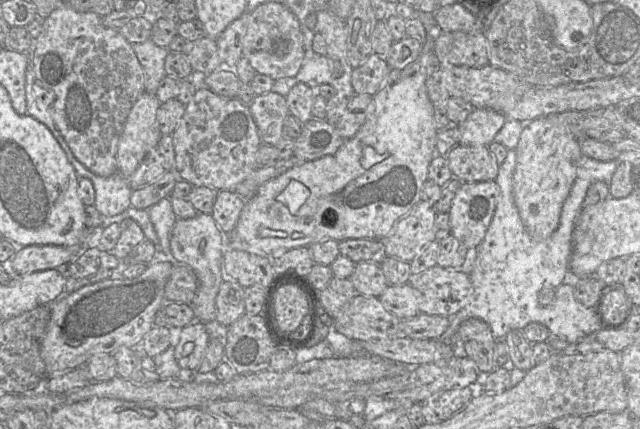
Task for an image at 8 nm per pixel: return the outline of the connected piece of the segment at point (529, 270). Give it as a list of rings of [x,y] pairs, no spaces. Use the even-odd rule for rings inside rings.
[[[513,149],[508,150],[506,158],[500,164],[498,175],[497,175],[496,179],[494,180],[497,183],[497,185],[499,186],[499,190],[500,190],[496,212],[495,212],[495,215],[494,215],[494,217],[493,217],[493,219],[488,227],[488,230],[486,232],[484,239],[482,240],[480,245],[475,250],[474,263],[472,265],[470,272],[469,272],[469,276],[470,276],[470,279],[471,279],[471,282],[473,285],[472,297],[470,299],[469,303],[460,312],[458,312],[455,316],[453,316],[450,319],[450,326],[449,326],[447,332],[445,333],[445,335],[443,336],[443,339],[446,339],[450,336],[453,336],[453,334],[454,334],[454,346],[455,346],[455,334],[456,334],[455,329],[456,329],[458,322],[463,322],[463,321],[470,319],[470,318],[478,318],[478,319],[484,321],[485,323],[487,323],[490,326],[492,333],[497,340],[503,340],[505,338],[505,336],[510,331],[513,331],[513,330],[522,331],[522,329],[525,326],[527,326],[529,323],[533,323],[533,322],[534,323],[541,323],[541,324],[545,325],[550,330],[553,337],[565,339],[567,341],[575,341],[579,338],[588,336],[588,335],[590,335],[596,331],[599,331],[603,328],[596,310],[594,308],[587,308],[576,300],[576,298],[574,296],[573,280],[570,276],[570,271],[569,271],[569,262],[570,262],[570,257],[572,254],[573,231],[574,231],[575,221],[576,221],[576,218],[581,210],[582,205],[583,205],[587,189],[595,181],[605,181],[608,183],[610,181],[610,179],[612,178],[612,175],[614,174],[618,163],[619,163],[619,161],[617,161],[616,159],[611,160],[611,161],[598,161],[596,159],[590,158],[590,157],[583,154],[579,160],[579,163],[578,163],[577,175],[576,175],[576,178],[574,180],[574,183],[570,189],[570,192],[569,192],[567,198],[565,199],[565,201],[563,203],[561,214],[560,214],[560,222],[559,222],[557,229],[547,239],[537,240],[537,239],[533,238],[531,236],[531,234],[528,232],[528,230],[526,229],[526,227],[521,219],[518,208],[515,204],[514,195],[513,195],[513,177],[514,177],[515,166],[516,166],[516,152]],[[543,288],[556,289],[555,300],[549,306],[541,306],[538,302],[538,294]]]

